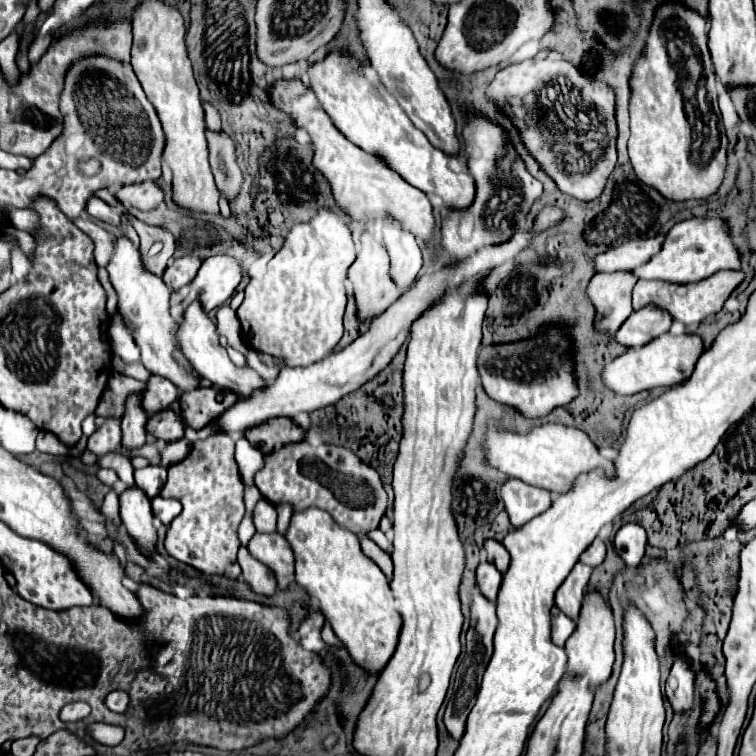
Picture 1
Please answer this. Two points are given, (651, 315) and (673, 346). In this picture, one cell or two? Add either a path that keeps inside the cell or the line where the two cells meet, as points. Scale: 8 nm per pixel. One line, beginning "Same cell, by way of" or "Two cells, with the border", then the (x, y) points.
Two cells, with the border (626, 348), (642, 347), (653, 339), (669, 332)

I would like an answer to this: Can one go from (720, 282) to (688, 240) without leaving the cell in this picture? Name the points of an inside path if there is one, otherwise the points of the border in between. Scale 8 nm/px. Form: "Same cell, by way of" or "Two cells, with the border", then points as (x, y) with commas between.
Two cells, with the border (638, 280), (659, 280), (669, 283), (687, 284), (696, 283), (701, 281), (701, 279), (708, 279), (717, 271), (741, 269)

